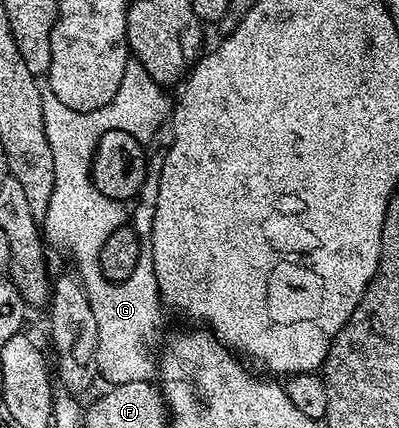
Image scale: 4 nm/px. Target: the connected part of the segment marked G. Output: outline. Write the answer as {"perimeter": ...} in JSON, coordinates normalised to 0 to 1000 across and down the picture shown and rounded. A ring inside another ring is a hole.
{"perimeter":[[[328,136],[316,143],[301,210],[291,210],[281,238],[228,262],[193,262],[160,248],[160,238],[150,238],[150,229],[123,210],[105,217],[110,313],[120,313],[120,341],[130,341],[135,442],[130,472],[120,472],[120,500],[100,528],[113,568],[128,582],[168,589],[195,624],[188,626],[190,640],[206,652],[221,687],[221,715],[231,715],[231,734],[241,741],[246,874],[276,902],[388,886],[391,850],[381,832],[376,841],[376,801],[396,785],[401,694],[393,664],[368,671],[358,657],[323,652],[286,661],[253,636],[246,619],[253,577],[293,530],[318,521],[321,486],[308,470],[271,463],[241,444],[236,418],[226,411],[226,383],[236,376],[236,353],[251,322],[271,313],[271,304],[311,304],[358,332],[373,329],[373,318],[414,280],[419,287],[431,262],[429,227],[424,234],[406,215],[414,213],[388,192],[381,173],[361,164],[351,143]]]}

